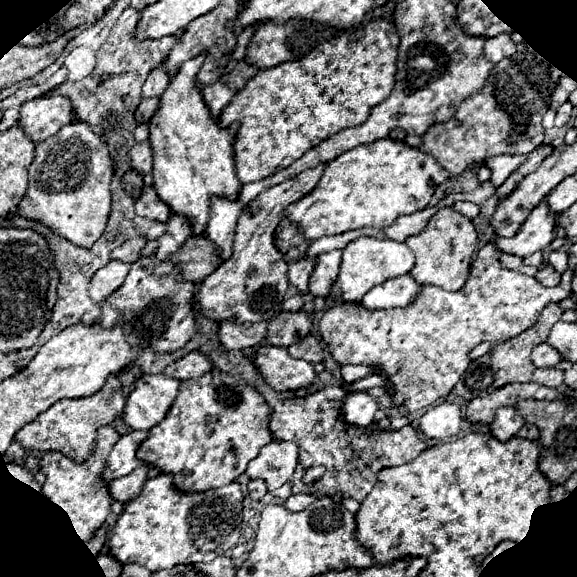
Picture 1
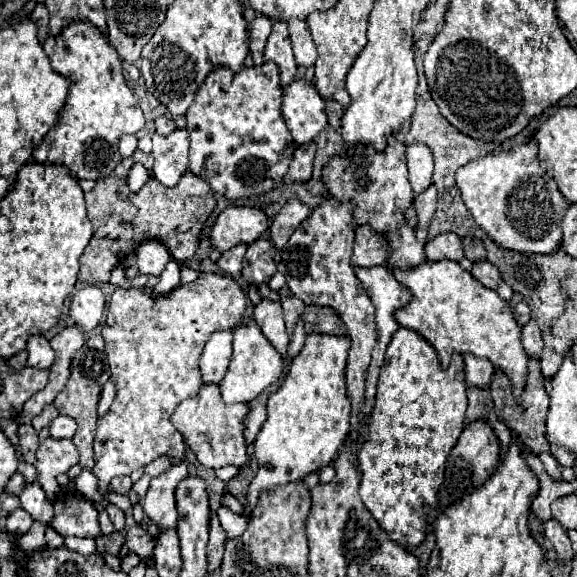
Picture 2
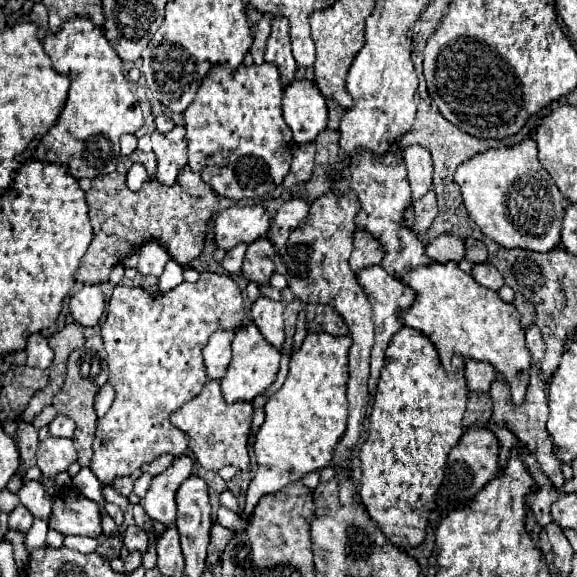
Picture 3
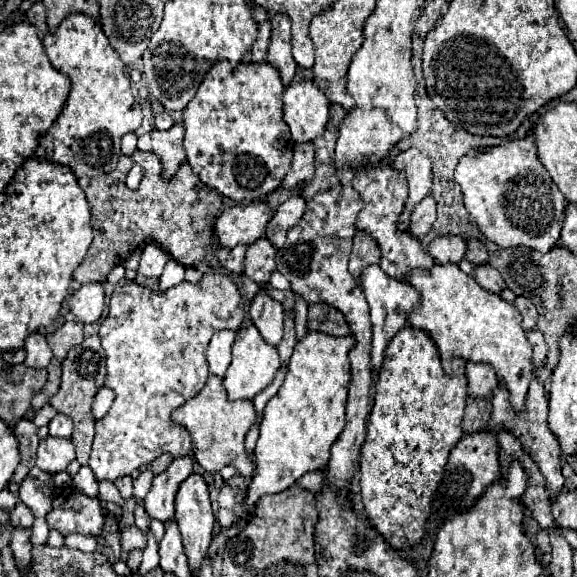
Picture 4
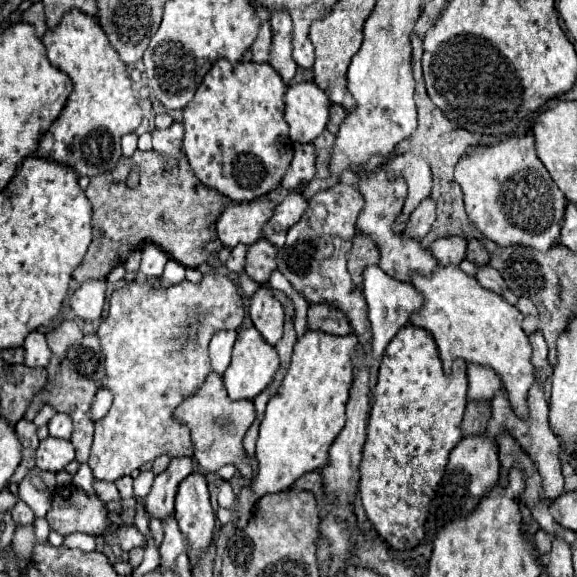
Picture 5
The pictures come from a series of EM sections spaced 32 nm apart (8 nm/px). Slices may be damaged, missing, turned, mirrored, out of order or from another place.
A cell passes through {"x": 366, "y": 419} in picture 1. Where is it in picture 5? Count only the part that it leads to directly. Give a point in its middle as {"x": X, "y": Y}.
{"x": 154, "y": 259}

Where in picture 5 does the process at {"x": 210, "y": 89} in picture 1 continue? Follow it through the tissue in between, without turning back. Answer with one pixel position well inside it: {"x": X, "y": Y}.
{"x": 484, "y": 386}

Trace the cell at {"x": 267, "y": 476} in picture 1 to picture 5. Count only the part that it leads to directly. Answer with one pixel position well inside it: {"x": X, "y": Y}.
{"x": 167, "y": 140}

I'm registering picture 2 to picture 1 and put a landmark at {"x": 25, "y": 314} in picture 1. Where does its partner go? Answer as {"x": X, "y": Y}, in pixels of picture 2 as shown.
{"x": 452, "y": 80}

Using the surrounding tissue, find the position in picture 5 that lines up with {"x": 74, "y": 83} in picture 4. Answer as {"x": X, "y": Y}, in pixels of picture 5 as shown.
{"x": 74, "y": 83}

